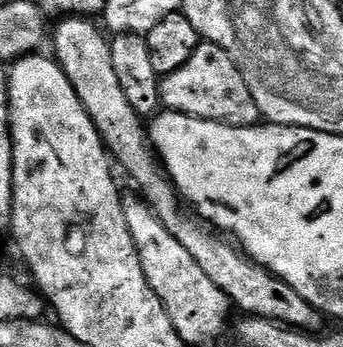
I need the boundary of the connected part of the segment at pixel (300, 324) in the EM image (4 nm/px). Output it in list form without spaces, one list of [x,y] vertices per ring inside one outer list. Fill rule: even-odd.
[[[66,16],[59,22],[62,23],[52,30],[53,57],[68,76],[72,88],[76,88],[76,96],[80,96],[111,159],[130,173],[131,180],[138,185],[137,193],[150,205],[150,211],[158,217],[160,224],[164,224],[164,228],[168,228],[168,232],[172,232],[172,236],[184,244],[192,260],[200,264],[200,269],[212,279],[212,284],[216,284],[216,288],[220,288],[220,292],[224,292],[224,296],[228,296],[237,309],[238,306],[242,309],[243,315],[272,320],[291,330],[321,331],[324,321],[321,310],[308,304],[308,300],[304,300],[296,288],[284,284],[284,280],[277,278],[271,270],[253,262],[221,230],[203,224],[188,213],[161,158],[154,152],[143,115],[137,114],[132,104],[128,104],[128,96],[124,96],[124,88],[120,88],[116,68],[112,68],[110,42],[105,38],[107,35],[101,29],[98,31],[86,16]]]

